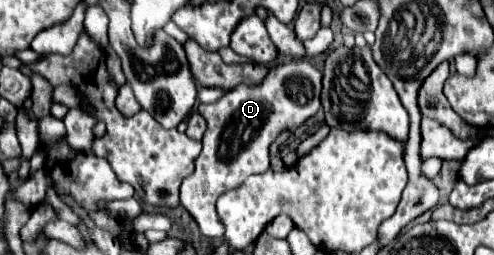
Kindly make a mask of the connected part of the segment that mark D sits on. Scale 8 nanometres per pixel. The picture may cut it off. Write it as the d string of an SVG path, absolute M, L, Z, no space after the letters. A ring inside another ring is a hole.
M288 62L274 66L258 86L236 86L214 104L200 104L208 128L202 138L202 152L196 170L184 178L180 188L182 206L194 216L208 238L222 238L224 226L216 212L216 202L226 190L236 190L248 176L262 174L270 168L270 144L284 128L296 128L312 118L320 108L322 72L310 62Z

